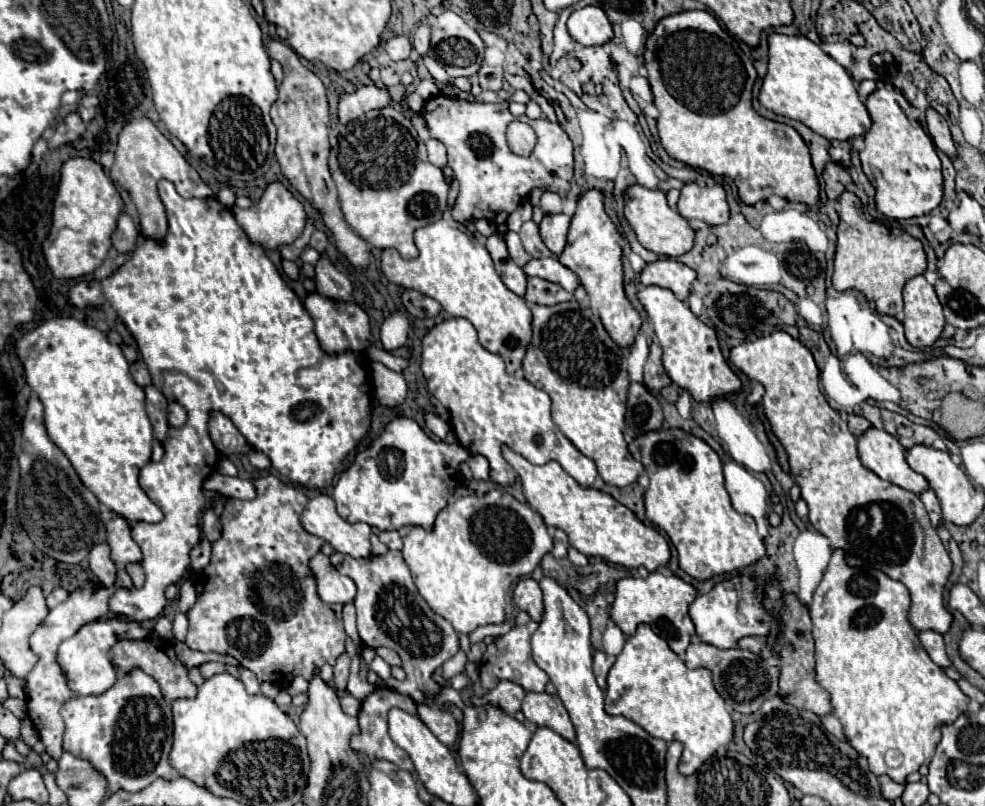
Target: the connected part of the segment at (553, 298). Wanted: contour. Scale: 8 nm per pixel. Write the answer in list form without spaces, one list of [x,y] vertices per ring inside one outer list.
[[[531,277],[529,285],[527,285],[527,293],[525,293],[525,301],[529,305],[537,303],[537,305],[557,305],[563,301],[571,301],[573,295],[567,293],[561,285],[543,281],[539,277]]]

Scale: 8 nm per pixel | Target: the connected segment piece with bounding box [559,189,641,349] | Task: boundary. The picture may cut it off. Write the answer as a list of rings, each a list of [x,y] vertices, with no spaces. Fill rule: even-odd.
[[[591,189],[587,191],[585,195],[581,195],[579,203],[577,203],[577,213],[575,217],[571,219],[571,229],[569,229],[569,237],[567,237],[567,249],[561,253],[559,261],[571,269],[577,277],[579,277],[579,283],[583,285],[585,293],[587,293],[587,299],[589,299],[589,305],[593,309],[597,309],[599,313],[599,319],[605,327],[605,331],[611,335],[611,339],[621,347],[621,349],[629,349],[633,343],[635,343],[635,337],[641,329],[641,317],[639,313],[631,307],[629,299],[625,297],[625,291],[623,291],[623,265],[621,265],[621,247],[619,247],[619,233],[617,233],[617,227],[613,225],[613,221],[607,217],[605,213],[605,207],[603,207],[603,193],[597,191],[597,189]]]

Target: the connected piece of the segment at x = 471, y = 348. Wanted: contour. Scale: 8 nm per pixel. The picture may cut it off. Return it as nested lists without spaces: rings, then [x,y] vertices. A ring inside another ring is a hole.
[[[445,319],[425,335],[421,369],[429,375],[429,391],[449,409],[451,427],[459,443],[471,455],[479,453],[489,459],[491,481],[511,485],[517,479],[515,471],[501,455],[501,447],[509,445],[535,465],[557,461],[581,487],[593,487],[597,479],[595,463],[553,423],[549,395],[525,379],[507,375],[503,359],[479,345],[477,331],[467,319]]]

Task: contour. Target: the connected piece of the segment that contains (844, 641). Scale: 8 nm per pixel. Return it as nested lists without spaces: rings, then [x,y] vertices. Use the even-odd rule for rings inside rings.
[[[833,551],[823,581],[813,593],[811,619],[817,659],[817,681],[831,697],[833,715],[841,721],[847,743],[869,761],[871,773],[877,777],[889,775],[897,783],[905,783],[907,775],[919,771],[921,765],[929,765],[937,743],[941,741],[941,725],[953,723],[967,711],[969,697],[959,685],[949,679],[939,665],[927,657],[927,651],[919,645],[917,631],[907,621],[907,609],[911,605],[909,591],[903,583],[887,577],[877,569],[853,569],[845,563],[843,551]],[[893,751],[899,759],[887,763],[887,753]]]

